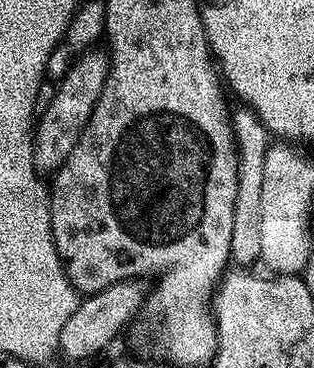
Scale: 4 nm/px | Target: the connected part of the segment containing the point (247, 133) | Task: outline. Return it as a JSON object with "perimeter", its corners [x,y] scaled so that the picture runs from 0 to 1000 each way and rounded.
{"perimeter":[[[764,299],[768,304],[745,302],[736,323],[742,329],[742,370],[755,378],[755,527],[748,533],[748,606],[736,620],[736,679],[729,682],[732,709],[758,731],[793,734],[803,731],[803,717],[812,720],[831,704],[831,682],[838,668],[831,663],[828,641],[828,546],[838,527],[838,440],[850,408],[863,397],[863,361],[844,351],[822,323],[812,304],[799,299]]]}

